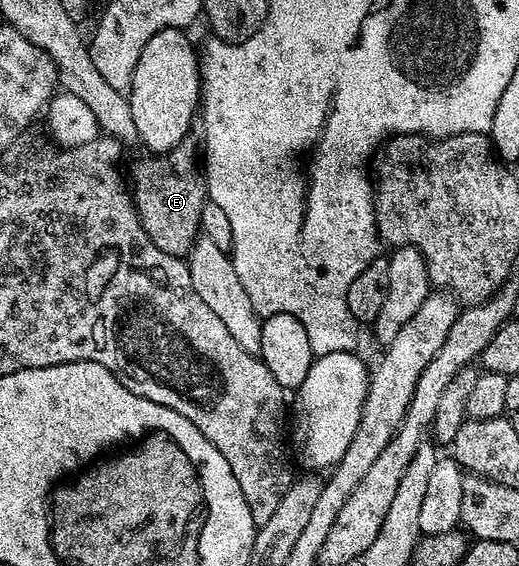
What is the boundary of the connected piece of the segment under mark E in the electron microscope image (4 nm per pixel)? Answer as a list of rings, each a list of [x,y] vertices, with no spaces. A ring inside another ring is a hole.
[[[196,129],[190,130],[186,133],[186,137],[182,137],[182,141],[178,141],[178,145],[174,145],[174,149],[148,157],[152,159],[142,160],[133,169],[132,179],[130,175],[132,186],[130,194],[132,202],[136,204],[138,217],[142,221],[142,229],[146,229],[150,241],[154,245],[158,245],[158,249],[177,257],[187,256],[193,245],[196,244],[197,238],[201,234],[200,218],[202,217],[202,209],[204,204],[209,202],[208,186],[204,184],[204,176],[198,166],[197,156],[201,154],[201,151],[201,132]]]

